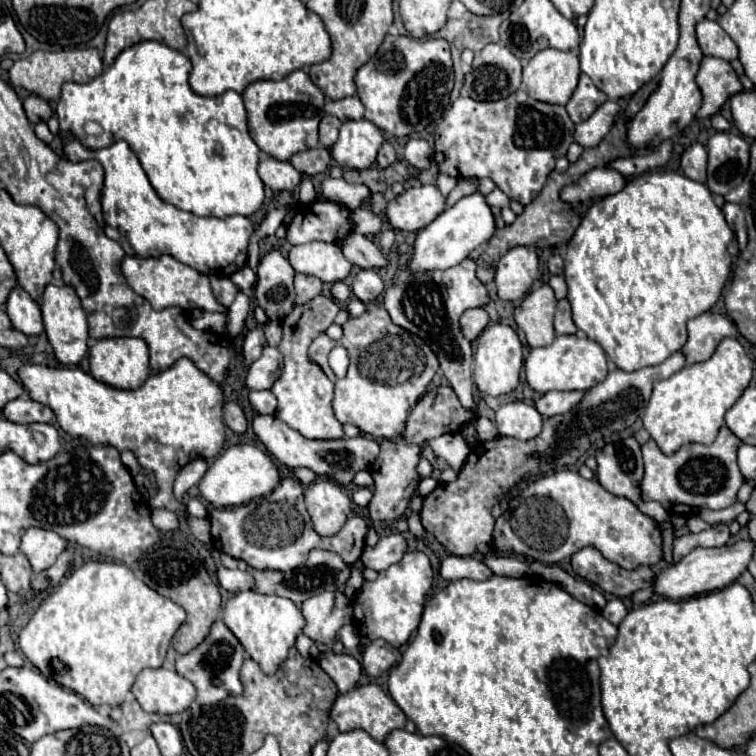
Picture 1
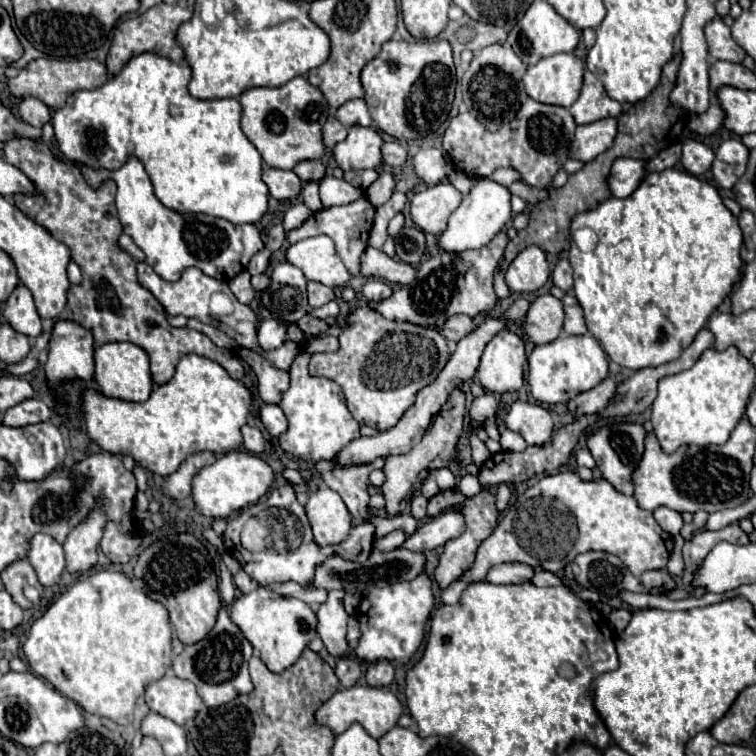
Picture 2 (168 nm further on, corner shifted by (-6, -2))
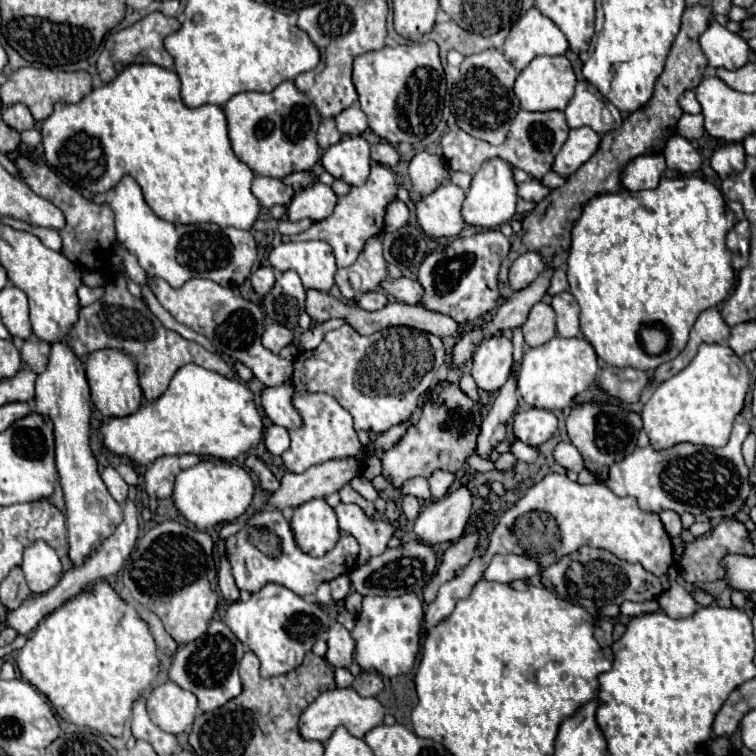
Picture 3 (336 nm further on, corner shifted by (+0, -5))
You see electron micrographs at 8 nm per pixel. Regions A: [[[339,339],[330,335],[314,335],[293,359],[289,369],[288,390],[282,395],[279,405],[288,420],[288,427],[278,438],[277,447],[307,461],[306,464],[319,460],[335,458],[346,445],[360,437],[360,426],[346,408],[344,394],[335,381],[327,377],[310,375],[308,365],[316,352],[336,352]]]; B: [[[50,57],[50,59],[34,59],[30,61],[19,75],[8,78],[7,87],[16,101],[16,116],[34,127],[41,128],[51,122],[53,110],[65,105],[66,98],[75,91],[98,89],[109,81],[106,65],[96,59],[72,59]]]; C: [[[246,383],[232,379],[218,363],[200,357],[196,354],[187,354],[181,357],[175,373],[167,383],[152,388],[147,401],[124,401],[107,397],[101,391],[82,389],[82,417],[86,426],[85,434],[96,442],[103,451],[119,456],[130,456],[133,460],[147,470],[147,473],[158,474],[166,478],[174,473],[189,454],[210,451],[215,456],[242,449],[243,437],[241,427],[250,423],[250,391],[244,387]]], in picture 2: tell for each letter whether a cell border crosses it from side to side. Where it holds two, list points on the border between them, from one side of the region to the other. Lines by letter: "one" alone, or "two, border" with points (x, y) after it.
A: one
B: two, border (17, 99), (28, 95), (35, 96), (52, 110)
C: one

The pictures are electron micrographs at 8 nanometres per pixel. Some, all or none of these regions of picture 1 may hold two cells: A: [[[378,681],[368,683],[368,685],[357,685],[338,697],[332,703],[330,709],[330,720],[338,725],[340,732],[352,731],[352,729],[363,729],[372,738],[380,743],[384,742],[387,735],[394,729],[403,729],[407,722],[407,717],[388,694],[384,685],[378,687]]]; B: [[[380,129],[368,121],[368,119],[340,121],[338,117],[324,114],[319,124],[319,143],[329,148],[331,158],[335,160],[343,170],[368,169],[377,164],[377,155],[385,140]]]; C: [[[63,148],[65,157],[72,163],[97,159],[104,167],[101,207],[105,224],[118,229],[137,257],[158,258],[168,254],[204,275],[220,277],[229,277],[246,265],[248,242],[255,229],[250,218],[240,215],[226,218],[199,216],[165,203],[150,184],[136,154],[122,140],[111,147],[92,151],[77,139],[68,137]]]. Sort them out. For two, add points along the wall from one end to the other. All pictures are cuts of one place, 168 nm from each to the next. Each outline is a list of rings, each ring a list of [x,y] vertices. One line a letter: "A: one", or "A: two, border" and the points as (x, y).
A: one
B: two, border (342, 122), (337, 138), (328, 147)
C: one

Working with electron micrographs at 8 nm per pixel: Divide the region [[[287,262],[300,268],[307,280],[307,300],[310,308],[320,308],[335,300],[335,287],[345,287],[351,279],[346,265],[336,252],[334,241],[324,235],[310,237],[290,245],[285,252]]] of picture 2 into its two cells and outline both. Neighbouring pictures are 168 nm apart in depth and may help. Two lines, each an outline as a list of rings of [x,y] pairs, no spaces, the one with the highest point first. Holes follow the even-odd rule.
[[[320,235],[298,241],[285,254],[287,262],[300,268],[306,280],[335,288],[345,287],[351,279],[331,237]]]
[[[307,280],[307,300],[310,308],[320,308],[335,300],[334,288]]]

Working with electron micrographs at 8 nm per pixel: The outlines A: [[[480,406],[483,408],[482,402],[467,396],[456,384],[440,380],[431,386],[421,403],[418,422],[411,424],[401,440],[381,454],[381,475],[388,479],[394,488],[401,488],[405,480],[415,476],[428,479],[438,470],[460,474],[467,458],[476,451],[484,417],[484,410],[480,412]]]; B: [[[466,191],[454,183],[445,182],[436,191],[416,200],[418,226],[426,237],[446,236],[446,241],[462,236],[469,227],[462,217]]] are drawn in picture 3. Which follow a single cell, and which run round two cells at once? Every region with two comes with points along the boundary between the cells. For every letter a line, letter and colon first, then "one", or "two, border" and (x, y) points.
A: one
B: one

